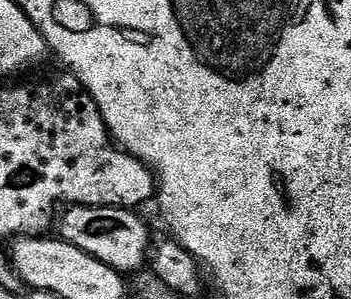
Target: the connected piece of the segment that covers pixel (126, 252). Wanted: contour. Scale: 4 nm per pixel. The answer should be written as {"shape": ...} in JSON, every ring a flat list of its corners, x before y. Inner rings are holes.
{"shape":[[74,204,59,213,54,228,60,231,59,239,86,250,98,262,106,262,106,266,125,274,135,274,145,267,150,256,150,235,138,213,131,208,89,208,86,204]]}

